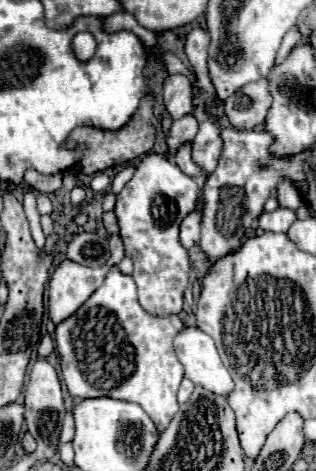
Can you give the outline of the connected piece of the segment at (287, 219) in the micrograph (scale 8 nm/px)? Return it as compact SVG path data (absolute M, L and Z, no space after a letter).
M278 208L280 212L264 214L264 228L270 232L286 232L296 220L296 212L290 208Z

